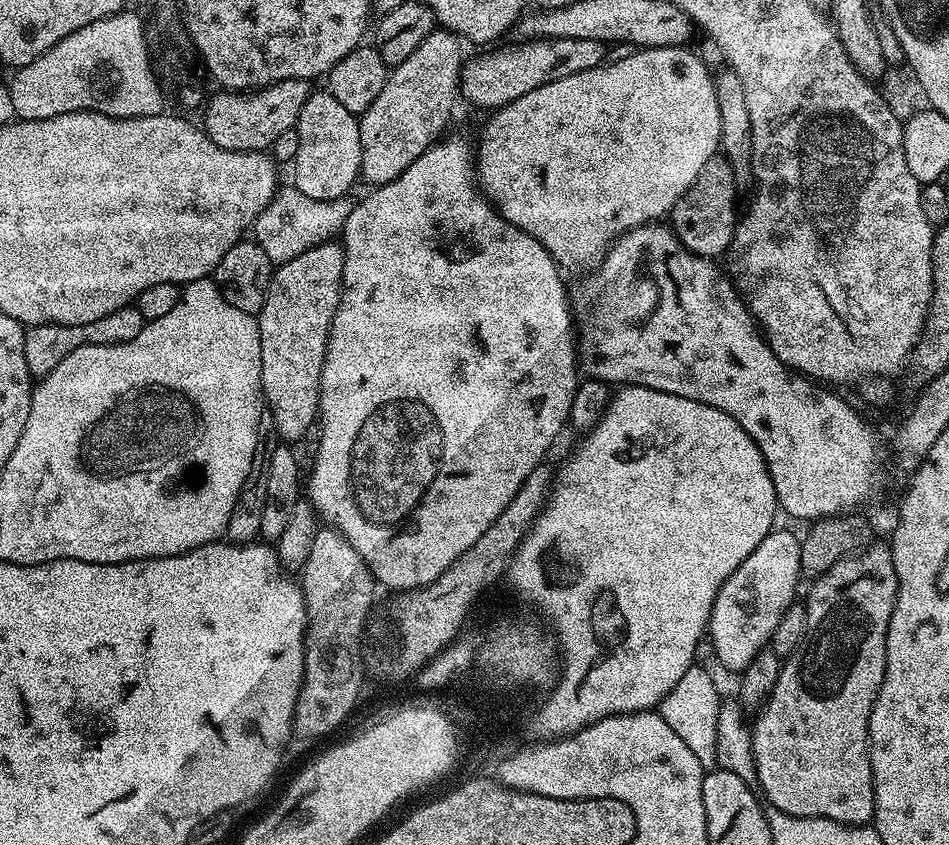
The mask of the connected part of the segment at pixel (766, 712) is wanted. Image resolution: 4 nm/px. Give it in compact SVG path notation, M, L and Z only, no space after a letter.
M877 542L869 543L867 546L861 548L859 552L853 552L852 555L847 556L845 560L840 560L834 566L830 566L830 570L826 570L826 574L815 577L815 579L811 581L812 589L809 590L808 600L806 599L806 603L804 604L804 609L806 610L806 634L802 638L800 645L796 647L796 651L791 653L791 655L783 661L780 673L778 674L778 682L774 686L772 693L768 695L767 700L763 701L762 707L759 709L759 712L761 711L760 717L757 718L756 724L753 723L751 725L752 757L756 763L756 784L758 785L759 791L762 793L763 799L767 801L771 807L782 810L791 816L817 816L818 818L830 818L839 824L859 824L864 826L867 825L876 815L876 811L874 810L874 782L872 781L872 767L870 766L870 758L868 757L868 727L870 726L870 710L874 706L876 695L882 686L882 678L886 674L886 634L888 633L888 627L890 626L890 618L894 614L896 591L898 590L898 578L896 577L896 571L894 570L892 549L887 543L876 543Z

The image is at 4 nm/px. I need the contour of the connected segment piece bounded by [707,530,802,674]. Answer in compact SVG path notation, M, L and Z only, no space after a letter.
M773 530L754 546L754 554L726 578L722 590L712 607L712 617L708 619L707 635L712 636L712 648L724 668L735 674L743 673L744 667L760 652L769 647L782 614L797 599L796 583L802 580L800 570L799 535L792 532Z

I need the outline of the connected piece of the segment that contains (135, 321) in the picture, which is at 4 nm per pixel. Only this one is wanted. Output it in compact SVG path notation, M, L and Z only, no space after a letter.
M134 306L114 310L114 314L106 314L106 318L98 318L98 322L86 322L82 326L66 326L65 324L33 324L24 330L24 357L28 373L34 378L43 378L74 350L84 344L120 344L123 340L138 338L146 321Z

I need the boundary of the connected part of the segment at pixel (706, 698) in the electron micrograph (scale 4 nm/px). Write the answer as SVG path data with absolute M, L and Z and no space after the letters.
M693 666L682 674L678 686L666 694L666 698L659 704L658 711L661 718L686 742L686 747L694 753L694 758L705 770L716 768L716 747L718 746L718 710L722 703L722 695L716 689L716 680L704 668Z

